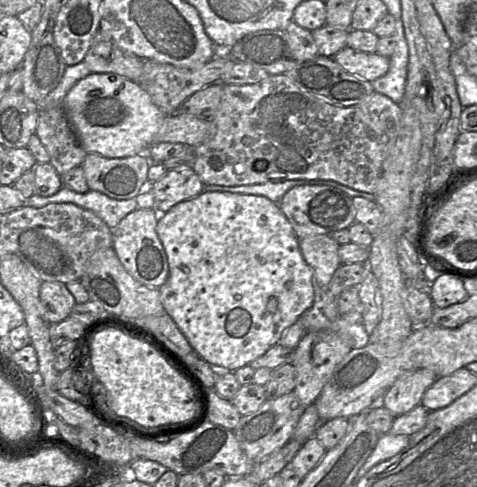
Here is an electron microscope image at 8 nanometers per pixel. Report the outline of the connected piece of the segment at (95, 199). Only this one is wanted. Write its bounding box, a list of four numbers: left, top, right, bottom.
[24,185,138,229]

